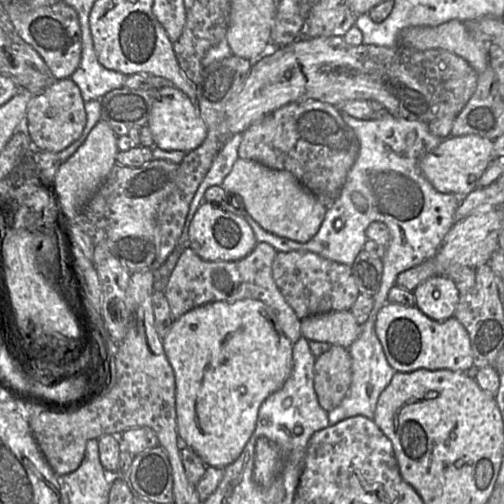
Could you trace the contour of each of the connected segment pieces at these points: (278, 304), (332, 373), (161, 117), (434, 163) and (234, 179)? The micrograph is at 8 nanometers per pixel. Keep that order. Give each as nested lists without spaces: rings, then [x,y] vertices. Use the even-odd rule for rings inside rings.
[[[257,242],[254,249],[237,261],[206,261],[186,247],[164,290],[173,319],[179,319],[190,310],[211,302],[236,302],[244,299],[259,300],[274,313],[284,334],[294,345],[301,338],[301,320],[276,285],[272,276],[272,263],[277,254],[271,245]]]
[[[332,345],[316,358],[314,365],[314,390],[320,406],[326,411],[334,410],[346,396],[352,381],[352,360],[347,348]]]
[[[173,85],[156,91],[147,126],[152,132],[154,145],[165,151],[190,152],[200,146],[207,136],[206,124],[198,112],[195,101],[191,101]]]
[[[478,135],[449,136],[426,154],[420,162],[423,175],[440,193],[464,197],[478,187],[479,179],[491,162],[493,141]]]
[[[238,158],[221,187],[238,196],[246,212],[266,231],[296,242],[309,241],[319,230],[327,207],[309,192],[295,176],[286,170],[271,169],[259,162]]]

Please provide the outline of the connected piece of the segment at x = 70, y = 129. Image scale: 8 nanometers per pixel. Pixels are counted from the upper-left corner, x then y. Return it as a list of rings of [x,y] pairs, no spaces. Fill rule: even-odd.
[[[71,78],[55,80],[44,91],[34,95],[25,122],[18,130],[27,131],[35,150],[59,153],[81,136],[87,121],[84,105],[80,89]]]

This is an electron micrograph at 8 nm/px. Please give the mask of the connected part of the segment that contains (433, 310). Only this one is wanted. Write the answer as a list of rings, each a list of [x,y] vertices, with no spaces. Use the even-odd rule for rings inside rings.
[[[437,275],[423,281],[415,290],[416,306],[429,318],[444,321],[453,317],[460,294],[454,281]]]

